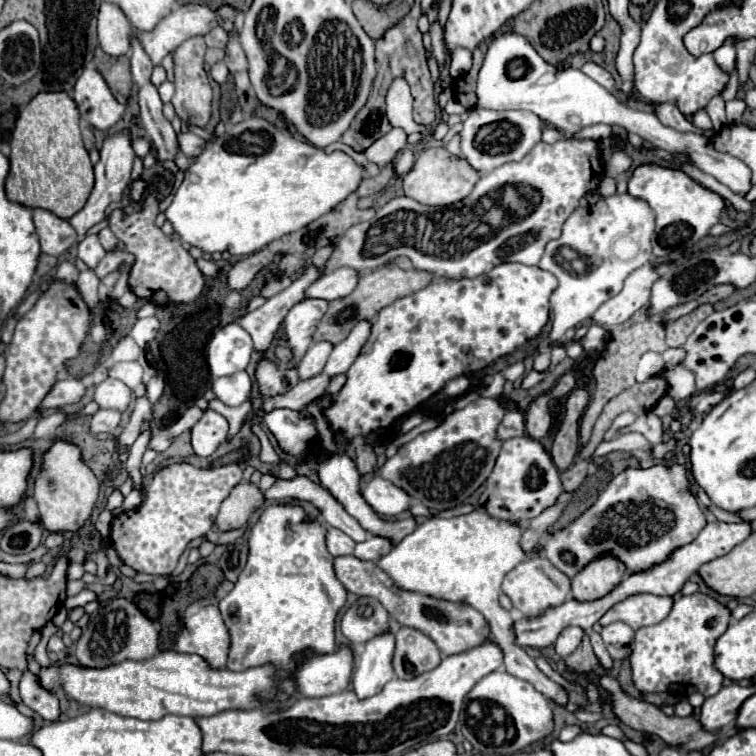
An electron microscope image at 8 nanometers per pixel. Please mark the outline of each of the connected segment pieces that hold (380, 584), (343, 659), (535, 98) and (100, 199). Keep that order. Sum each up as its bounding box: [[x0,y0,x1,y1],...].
[[335,554,491,656],[295,646,353,698],[475,32,751,196],[69,134,135,242]]

